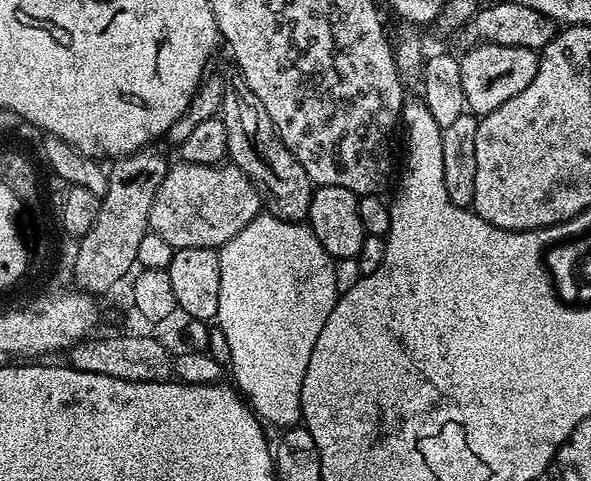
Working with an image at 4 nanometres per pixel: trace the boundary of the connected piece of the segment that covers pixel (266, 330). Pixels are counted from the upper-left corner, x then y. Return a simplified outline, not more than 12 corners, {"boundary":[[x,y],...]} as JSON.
{"boundary":[[255,216],[219,249],[215,323],[265,425],[299,425],[338,299],[307,223]]}

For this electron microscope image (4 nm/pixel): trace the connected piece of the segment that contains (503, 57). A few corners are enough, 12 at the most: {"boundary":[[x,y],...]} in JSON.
{"boundary":[[475,44],[459,57],[467,111],[498,110],[534,82],[537,49]]}

